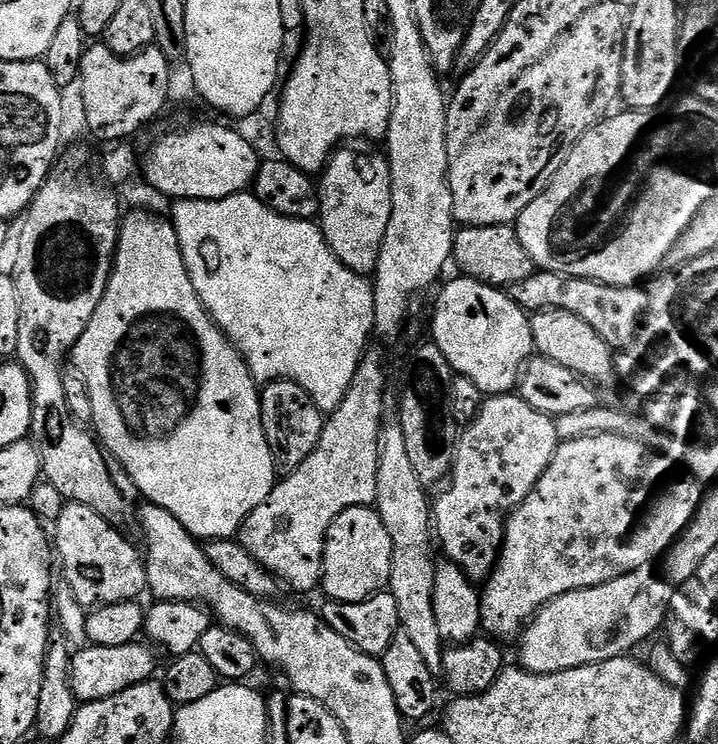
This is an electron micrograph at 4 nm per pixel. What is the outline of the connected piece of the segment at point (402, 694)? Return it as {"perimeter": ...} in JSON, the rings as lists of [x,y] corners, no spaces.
{"perimeter":[[[377,591],[368,599],[358,602],[341,600],[324,602],[324,605],[318,608],[318,615],[326,622],[326,626],[330,626],[330,630],[334,630],[334,634],[338,634],[359,652],[364,652],[367,656],[379,657],[380,652],[385,651],[384,656],[382,655],[382,663],[386,682],[390,684],[390,690],[396,699],[396,709],[405,721],[420,720],[431,710],[432,700],[428,695],[432,692],[433,671],[421,660],[411,644],[401,642],[393,648],[388,648],[392,635],[398,632],[398,617],[394,598],[387,591]]]}

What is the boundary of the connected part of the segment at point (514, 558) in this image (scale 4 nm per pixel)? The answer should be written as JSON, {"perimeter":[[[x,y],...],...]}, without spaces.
{"perimeter":[[[598,432],[591,436],[579,436],[573,440],[565,440],[557,443],[556,452],[550,458],[546,470],[538,478],[538,482],[532,487],[532,492],[520,504],[507,513],[506,523],[502,533],[502,543],[498,548],[498,555],[493,563],[492,571],[488,573],[483,581],[482,591],[478,596],[478,615],[481,629],[489,632],[497,641],[506,636],[519,635],[524,625],[535,616],[538,609],[549,604],[554,598],[558,598],[567,592],[582,590],[590,586],[598,586],[610,582],[627,572],[638,570],[638,566],[651,564],[661,554],[668,551],[668,547],[676,541],[677,536],[687,528],[688,523],[696,514],[696,505],[702,499],[701,489],[696,489],[697,485],[691,479],[683,480],[675,472],[673,461],[667,455],[659,456],[656,452],[647,452],[636,440],[627,440],[627,435],[613,434],[611,432]]]}

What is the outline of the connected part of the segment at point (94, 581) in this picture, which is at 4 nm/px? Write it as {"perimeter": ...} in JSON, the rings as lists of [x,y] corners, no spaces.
{"perimeter":[[[73,503],[63,507],[54,521],[56,556],[60,559],[60,572],[68,583],[67,591],[88,610],[102,604],[135,601],[136,595],[145,591],[148,582],[141,553],[136,553],[108,524],[105,517]]]}

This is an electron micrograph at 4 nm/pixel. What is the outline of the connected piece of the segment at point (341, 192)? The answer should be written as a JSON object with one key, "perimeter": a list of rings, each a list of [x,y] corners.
{"perimeter":[[[352,148],[333,151],[319,177],[318,227],[337,263],[354,273],[372,274],[388,221],[388,165]]]}

